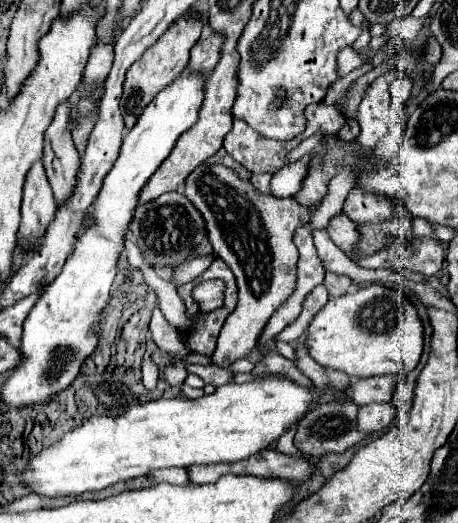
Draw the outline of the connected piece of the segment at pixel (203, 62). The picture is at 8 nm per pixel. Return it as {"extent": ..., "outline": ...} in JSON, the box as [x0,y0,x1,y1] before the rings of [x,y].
{"extent":[188,34,222,74],"outline":[[[210,34],[206,38],[200,38],[190,54],[190,64],[188,70],[194,74],[208,74],[214,70],[214,66],[218,64],[218,52],[222,46],[222,36],[218,34]]]}

